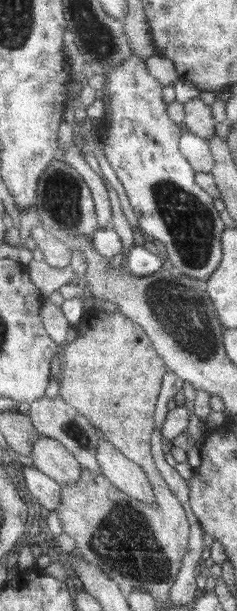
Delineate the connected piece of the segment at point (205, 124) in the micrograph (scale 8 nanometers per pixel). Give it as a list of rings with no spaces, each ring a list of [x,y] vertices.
[[[199,98],[188,100],[182,105],[184,117],[181,124],[184,125],[186,132],[202,139],[211,138],[216,122],[211,116],[210,106]]]

